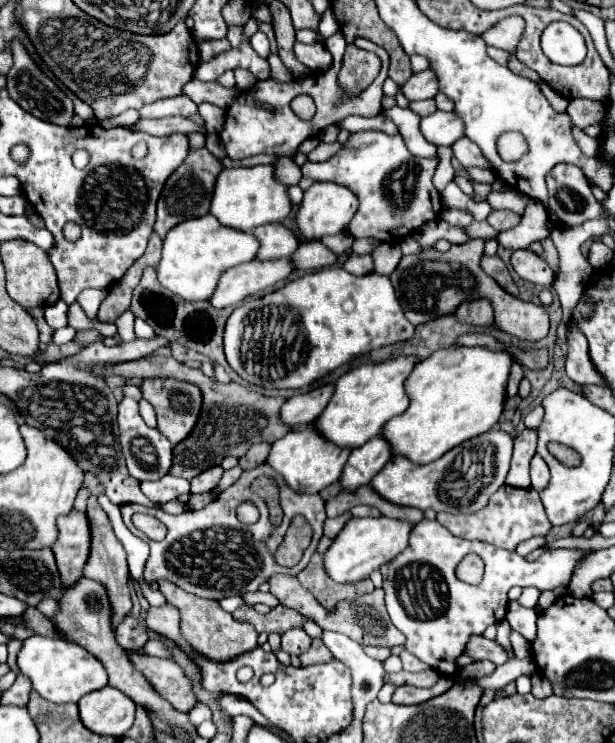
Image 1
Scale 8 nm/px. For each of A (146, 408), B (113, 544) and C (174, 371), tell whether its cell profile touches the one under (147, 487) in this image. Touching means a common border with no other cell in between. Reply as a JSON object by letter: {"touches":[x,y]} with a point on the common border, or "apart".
{"A":"apart","B":"apart","C":{"touches":[179,476]}}

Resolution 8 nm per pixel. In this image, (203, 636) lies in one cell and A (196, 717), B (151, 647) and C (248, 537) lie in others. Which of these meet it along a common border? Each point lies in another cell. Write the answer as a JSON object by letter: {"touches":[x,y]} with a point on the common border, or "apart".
{"A":"apart","B":"apart","C":{"touches":[187,591]}}

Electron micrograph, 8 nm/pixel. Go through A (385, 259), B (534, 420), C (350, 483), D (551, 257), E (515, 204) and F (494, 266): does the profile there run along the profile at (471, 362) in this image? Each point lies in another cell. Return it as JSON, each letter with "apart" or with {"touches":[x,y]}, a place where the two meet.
{"A":"apart","B":"apart","C":{"touches":[388,444]},"D":"apart","E":"apart","F":"apart"}

